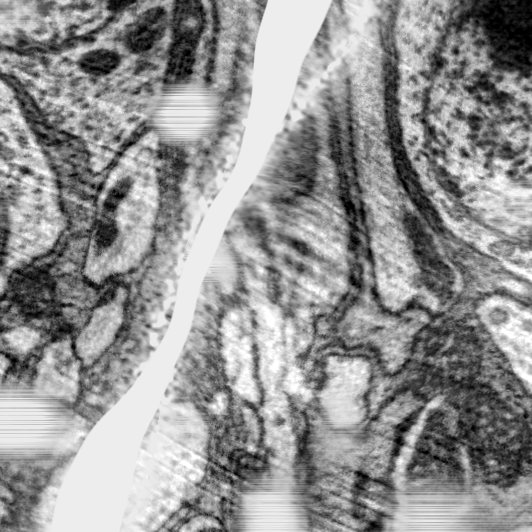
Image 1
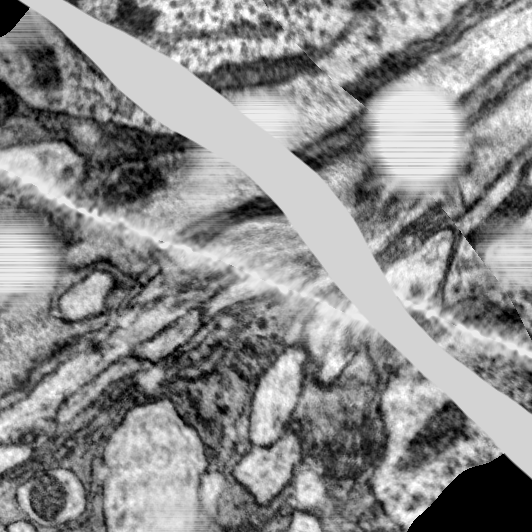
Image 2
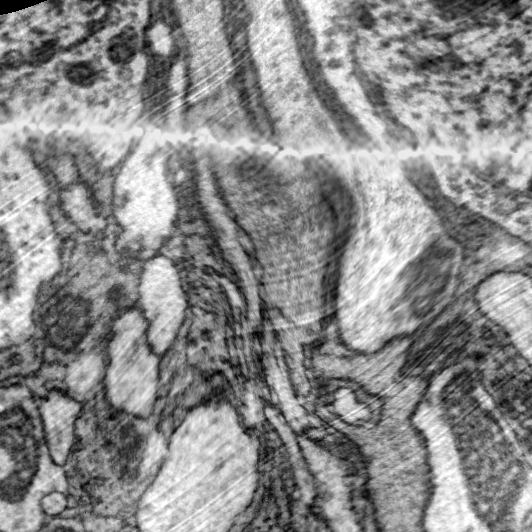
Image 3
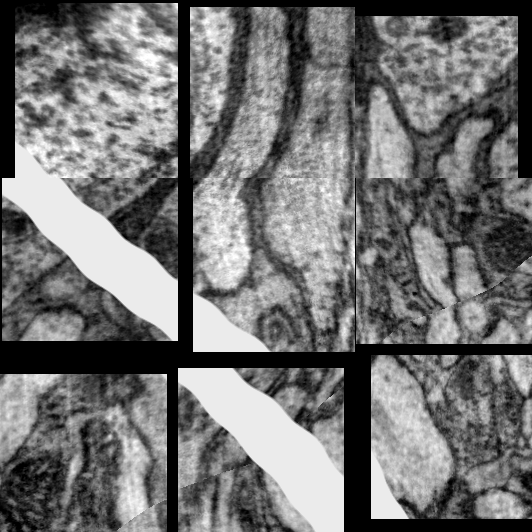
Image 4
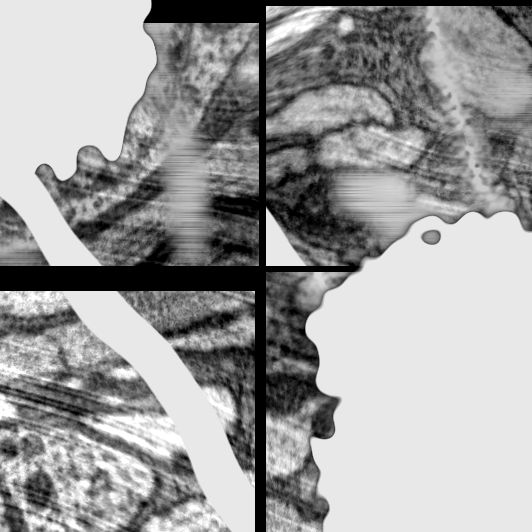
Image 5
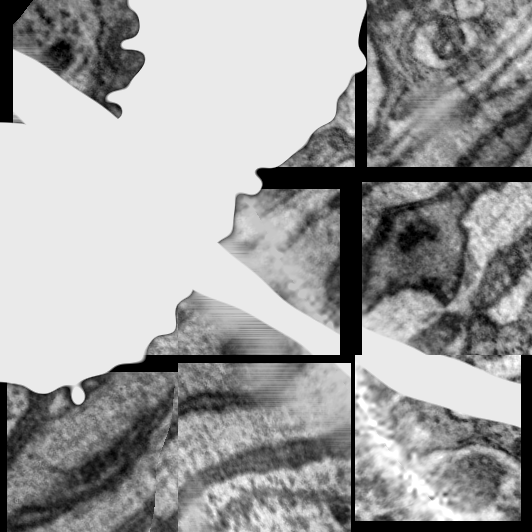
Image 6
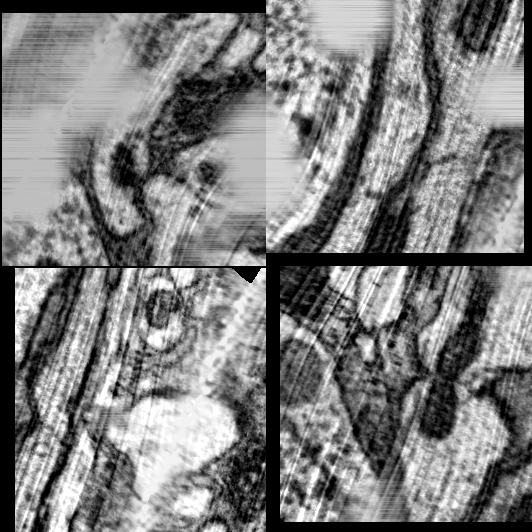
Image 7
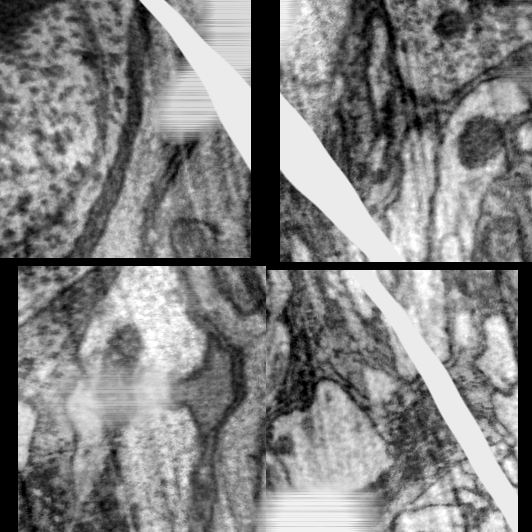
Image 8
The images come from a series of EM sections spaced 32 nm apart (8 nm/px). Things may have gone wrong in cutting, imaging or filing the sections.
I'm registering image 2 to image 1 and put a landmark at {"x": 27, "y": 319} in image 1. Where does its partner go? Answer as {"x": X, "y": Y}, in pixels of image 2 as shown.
{"x": 324, "y": 478}

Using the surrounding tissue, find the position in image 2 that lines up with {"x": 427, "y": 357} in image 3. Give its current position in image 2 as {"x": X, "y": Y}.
{"x": 48, "y": 227}

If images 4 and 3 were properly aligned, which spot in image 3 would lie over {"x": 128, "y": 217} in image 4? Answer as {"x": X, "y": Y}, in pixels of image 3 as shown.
{"x": 474, "y": 227}

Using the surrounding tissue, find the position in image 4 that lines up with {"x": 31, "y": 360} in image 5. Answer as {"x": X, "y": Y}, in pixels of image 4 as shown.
{"x": 331, "y": 37}

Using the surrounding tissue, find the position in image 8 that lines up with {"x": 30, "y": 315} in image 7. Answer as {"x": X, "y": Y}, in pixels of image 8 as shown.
{"x": 180, "y": 493}

